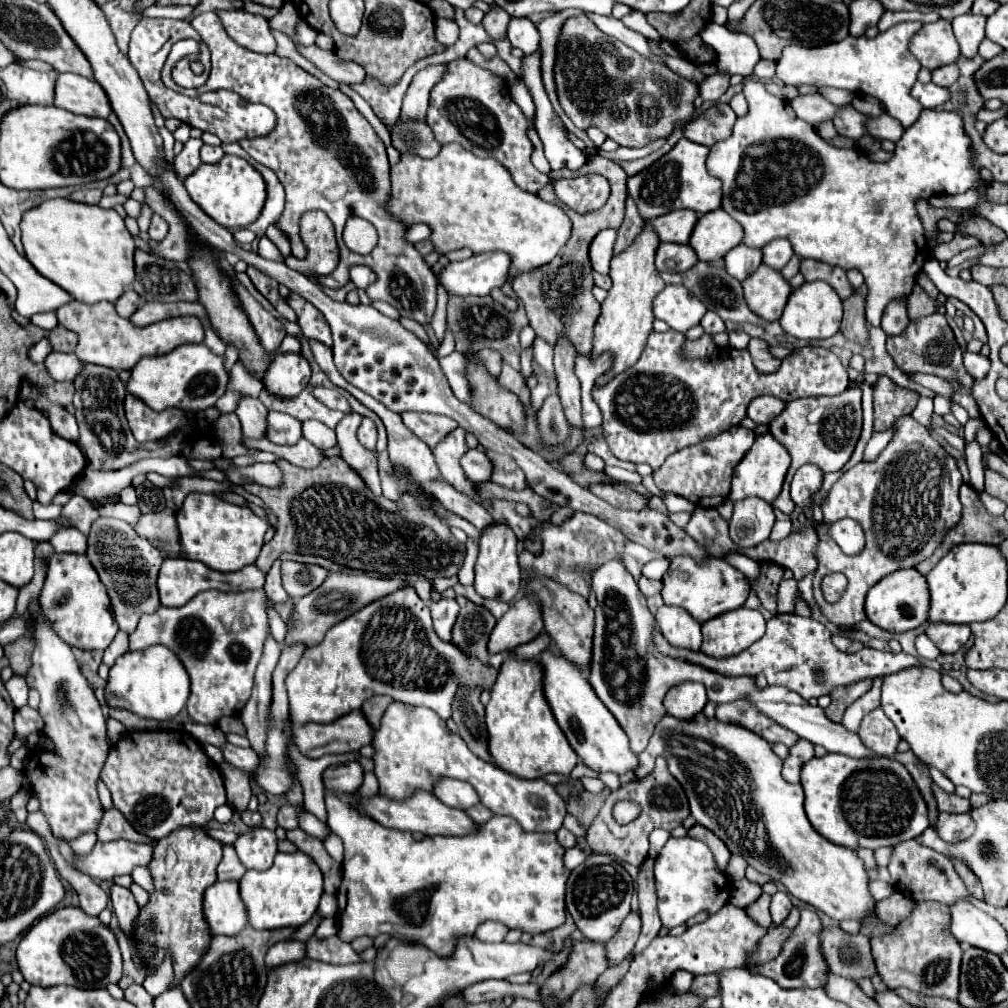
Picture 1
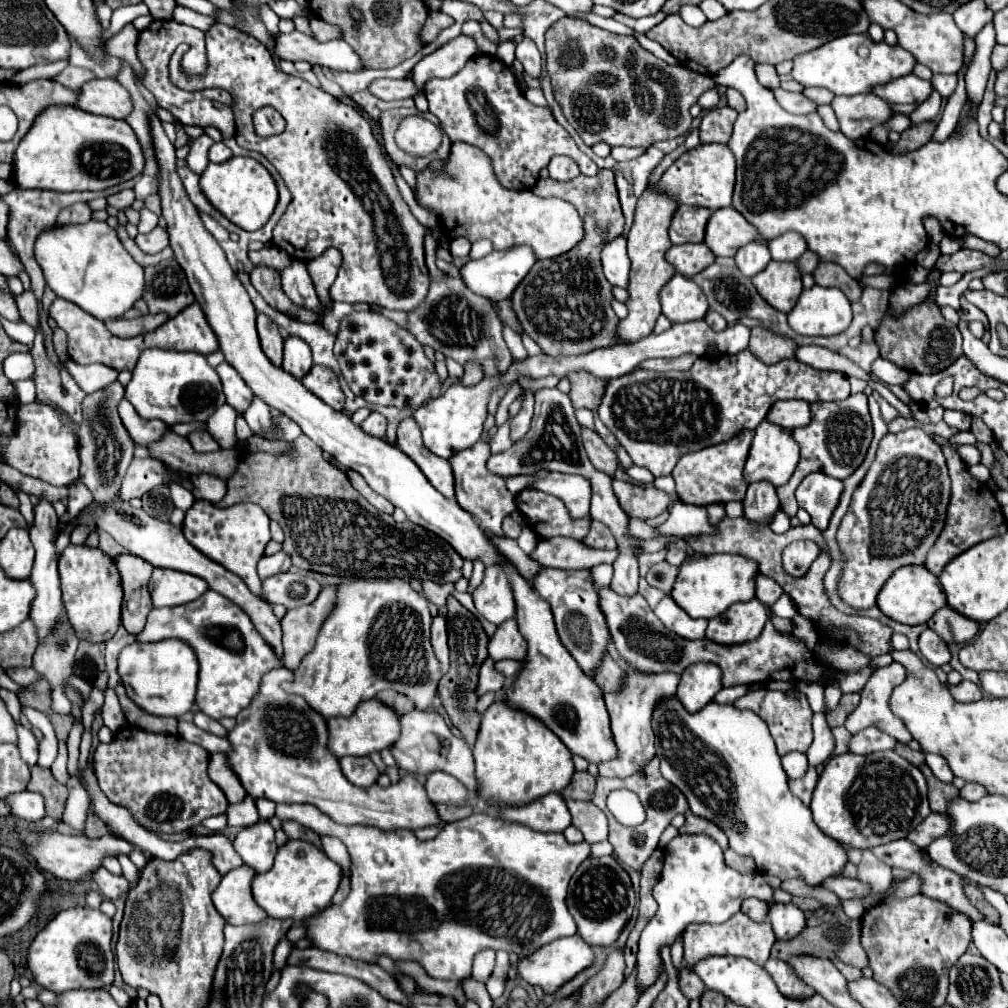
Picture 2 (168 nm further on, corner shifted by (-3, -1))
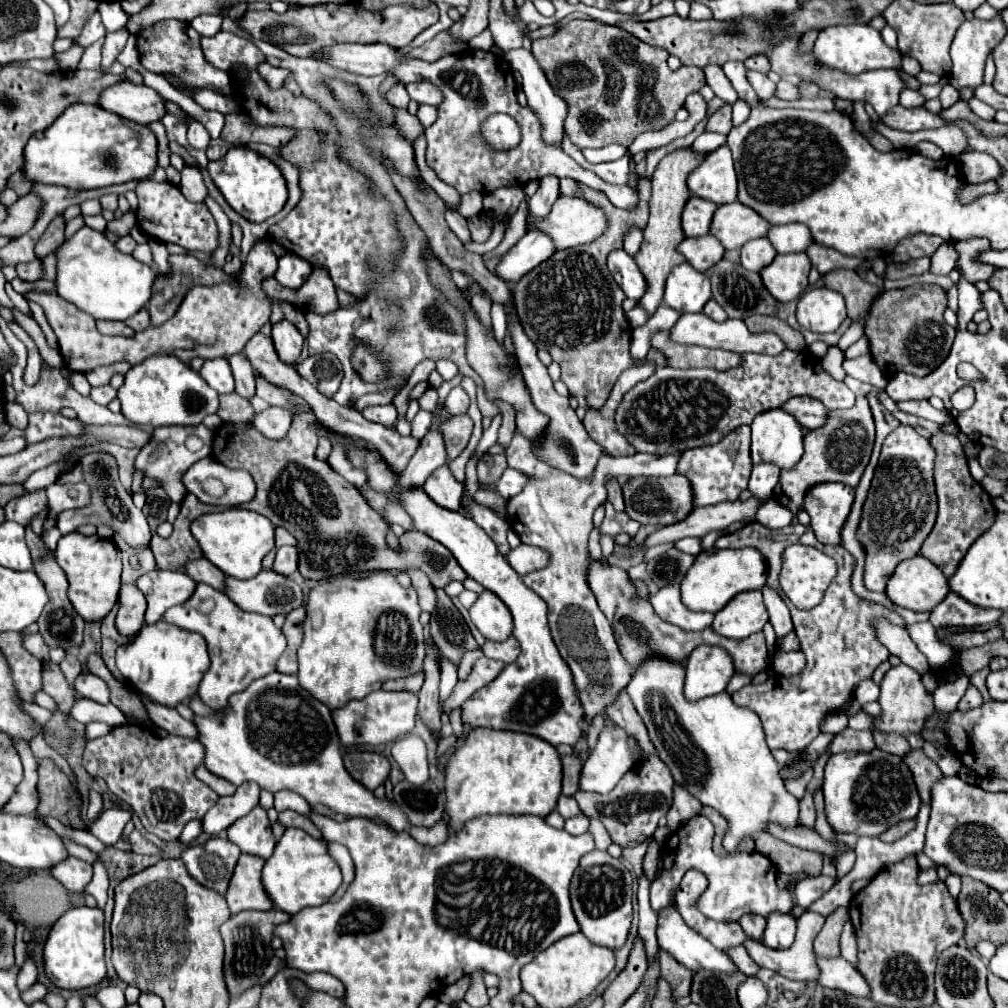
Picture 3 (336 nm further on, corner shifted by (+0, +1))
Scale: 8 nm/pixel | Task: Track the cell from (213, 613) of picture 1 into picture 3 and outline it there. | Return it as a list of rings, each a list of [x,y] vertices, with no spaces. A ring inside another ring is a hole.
[[[197,584],[195,594],[185,604],[169,608],[161,620],[167,624],[175,624],[183,630],[197,632],[205,638],[211,656],[211,666],[203,674],[197,696],[213,710],[225,710],[229,706],[231,694],[247,688],[247,684],[251,684],[259,676],[275,672],[277,660],[285,650],[285,636],[273,624],[271,616],[245,612],[237,604],[227,600],[223,592],[207,584]],[[205,600],[213,600],[213,608],[209,612],[201,610]]]

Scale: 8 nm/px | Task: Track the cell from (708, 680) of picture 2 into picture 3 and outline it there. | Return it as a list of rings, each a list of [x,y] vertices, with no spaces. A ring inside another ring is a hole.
[[[699,646],[685,664],[685,698],[695,702],[725,690],[727,680],[735,674],[731,658],[715,646]]]

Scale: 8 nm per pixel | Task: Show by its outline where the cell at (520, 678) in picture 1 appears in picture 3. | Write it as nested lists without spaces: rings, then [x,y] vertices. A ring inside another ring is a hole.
[[[477,728],[451,756],[445,768],[445,812],[451,830],[483,814],[533,814],[545,818],[561,794],[563,766],[553,744],[539,736]]]

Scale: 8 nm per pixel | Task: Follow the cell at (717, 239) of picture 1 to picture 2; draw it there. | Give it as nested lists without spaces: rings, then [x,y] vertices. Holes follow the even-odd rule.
[[[734,208],[716,210],[706,226],[706,246],[716,256],[734,256],[744,244],[758,238],[758,230]]]

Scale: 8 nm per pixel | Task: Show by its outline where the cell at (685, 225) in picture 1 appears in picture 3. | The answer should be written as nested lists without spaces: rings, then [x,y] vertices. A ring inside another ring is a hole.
[[[691,196],[681,216],[681,226],[683,226],[685,236],[695,238],[695,236],[709,234],[709,224],[711,224],[715,208],[717,208],[715,204],[701,200],[697,196]]]

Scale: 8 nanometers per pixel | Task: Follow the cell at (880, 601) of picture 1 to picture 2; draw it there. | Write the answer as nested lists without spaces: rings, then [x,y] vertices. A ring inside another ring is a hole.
[[[902,566],[898,568],[886,582],[886,586],[878,594],[878,608],[896,622],[902,624],[924,624],[936,610],[946,606],[946,594],[942,594],[942,586],[938,576],[930,574],[926,566]]]

